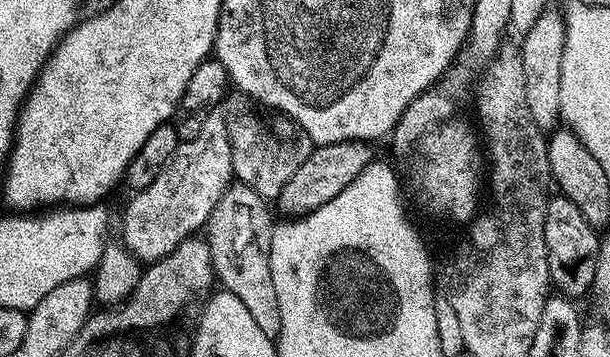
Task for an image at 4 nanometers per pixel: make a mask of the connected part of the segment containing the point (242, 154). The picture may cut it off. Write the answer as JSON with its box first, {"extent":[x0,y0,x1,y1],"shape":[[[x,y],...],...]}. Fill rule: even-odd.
{"extent":[221,89,315,202],"shape":[[[232,89],[221,103],[230,132],[233,176],[242,185],[253,188],[258,195],[271,202],[278,199],[281,189],[285,188],[285,184],[309,158],[315,145],[307,133],[299,131],[286,117],[274,116],[267,112],[261,117],[241,114],[241,101],[243,95],[239,90]]]}

